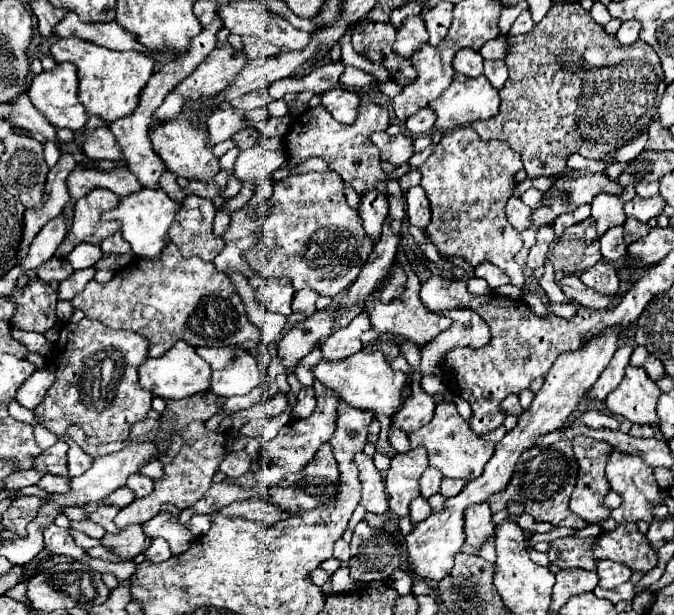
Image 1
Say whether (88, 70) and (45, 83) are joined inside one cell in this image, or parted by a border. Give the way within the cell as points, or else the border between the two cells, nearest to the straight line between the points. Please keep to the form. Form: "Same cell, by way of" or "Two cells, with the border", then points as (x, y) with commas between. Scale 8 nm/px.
Two cells, with the border (57, 64), (69, 62), (77, 67), (80, 83), (78, 98), (85, 106), (88, 116)

